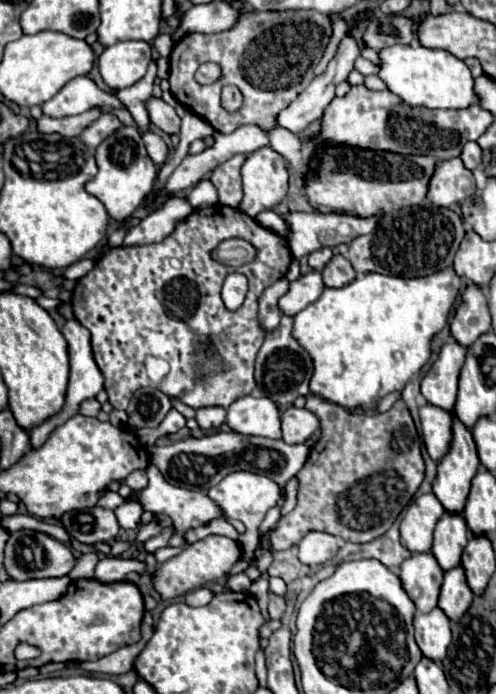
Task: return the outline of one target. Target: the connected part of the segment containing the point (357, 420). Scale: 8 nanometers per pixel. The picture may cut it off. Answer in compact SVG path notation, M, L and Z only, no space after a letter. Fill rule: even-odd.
M307 396L305 408L317 414L323 434L311 448L305 468L297 474L297 506L279 520L271 536L271 548L297 546L311 530L337 532L343 540L359 544L373 542L393 526L403 504L409 504L419 490L425 474L421 440L405 402L397 400L389 412L375 416L351 414L317 396ZM403 428L407 428L407 454L393 444Z

